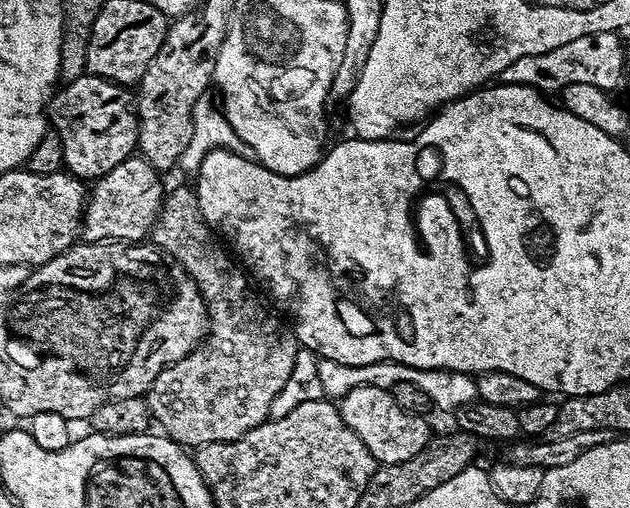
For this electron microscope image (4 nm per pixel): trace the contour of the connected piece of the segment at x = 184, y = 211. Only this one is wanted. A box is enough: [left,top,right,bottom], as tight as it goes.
[145,186,300,449]

